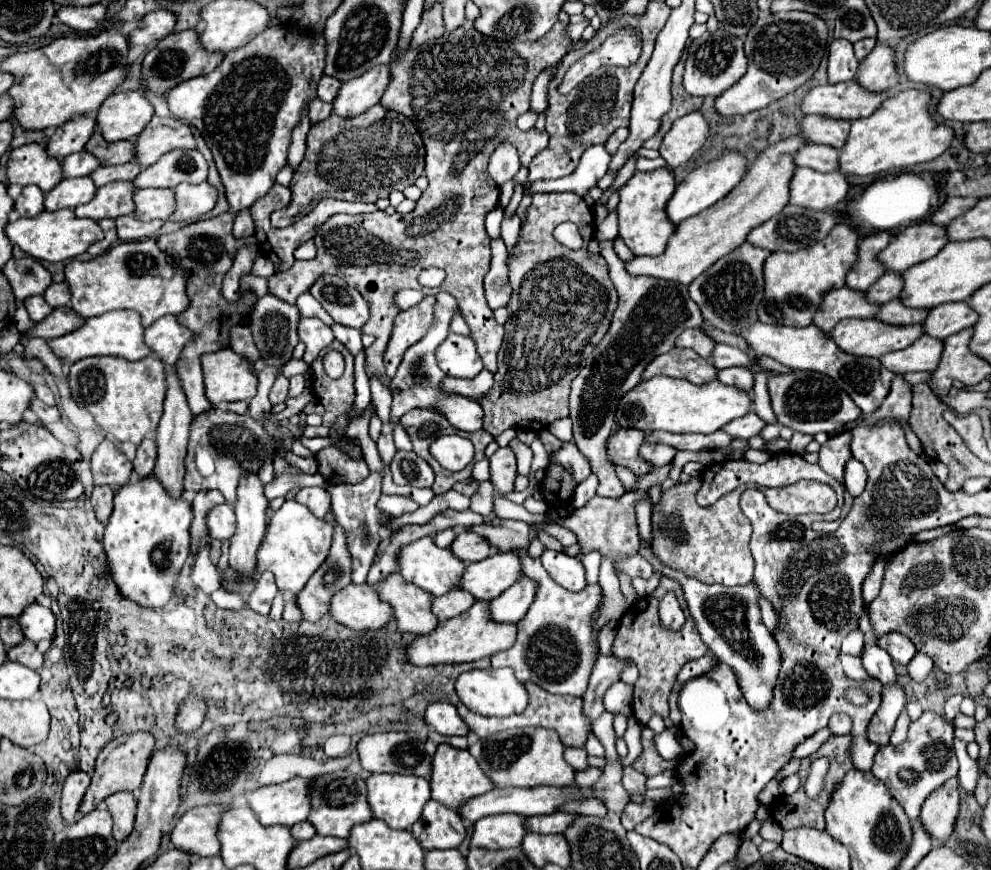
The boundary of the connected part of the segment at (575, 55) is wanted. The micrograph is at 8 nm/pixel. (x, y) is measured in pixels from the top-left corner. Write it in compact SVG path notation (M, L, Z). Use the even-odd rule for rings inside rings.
M650 1L648 5L648 11L644 17L636 19L634 21L634 29L636 33L640 35L642 39L642 55L640 59L630 65L630 67L606 67L606 69L600 69L596 71L592 77L588 77L586 81L582 81L574 91L570 91L568 95L562 95L558 91L562 79L564 79L564 73L568 71L568 67L572 63L576 63L576 59L580 59L580 55L588 55L588 51L592 51L594 47L600 45L600 41L606 39L606 31L610 27L620 27L622 23L616 21L612 25L608 25L606 29L602 29L598 33L598 37L594 41L590 41L586 47L582 47L580 51L572 51L568 53L562 61L560 61L560 69L558 73L554 75L554 79L550 81L550 87L548 87L548 115L546 115L546 131L550 135L550 145L538 153L532 163L530 163L530 175L528 175L528 181L538 181L538 179L558 179L558 177L564 177L564 175L570 175L578 161L580 161L580 155L590 147L590 145L600 145L600 143L606 143L606 139L618 129L618 127L626 127L628 125L628 119L630 119L630 105L632 105L632 91L634 91L634 85L636 81L640 79L640 73L644 71L646 63L650 61L650 55L654 51L654 41L656 41L656 35L660 33L660 29L664 27L666 19L670 15L670 7L666 3L654 3Z

